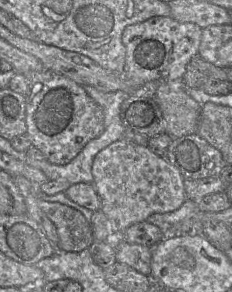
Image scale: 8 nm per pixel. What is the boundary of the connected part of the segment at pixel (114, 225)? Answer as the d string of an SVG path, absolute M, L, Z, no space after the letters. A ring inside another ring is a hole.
M126 139L115 141L96 154L92 163L93 187L106 215L111 238L121 239L132 224L143 222L153 214L173 212L185 202L185 179L166 158Z

